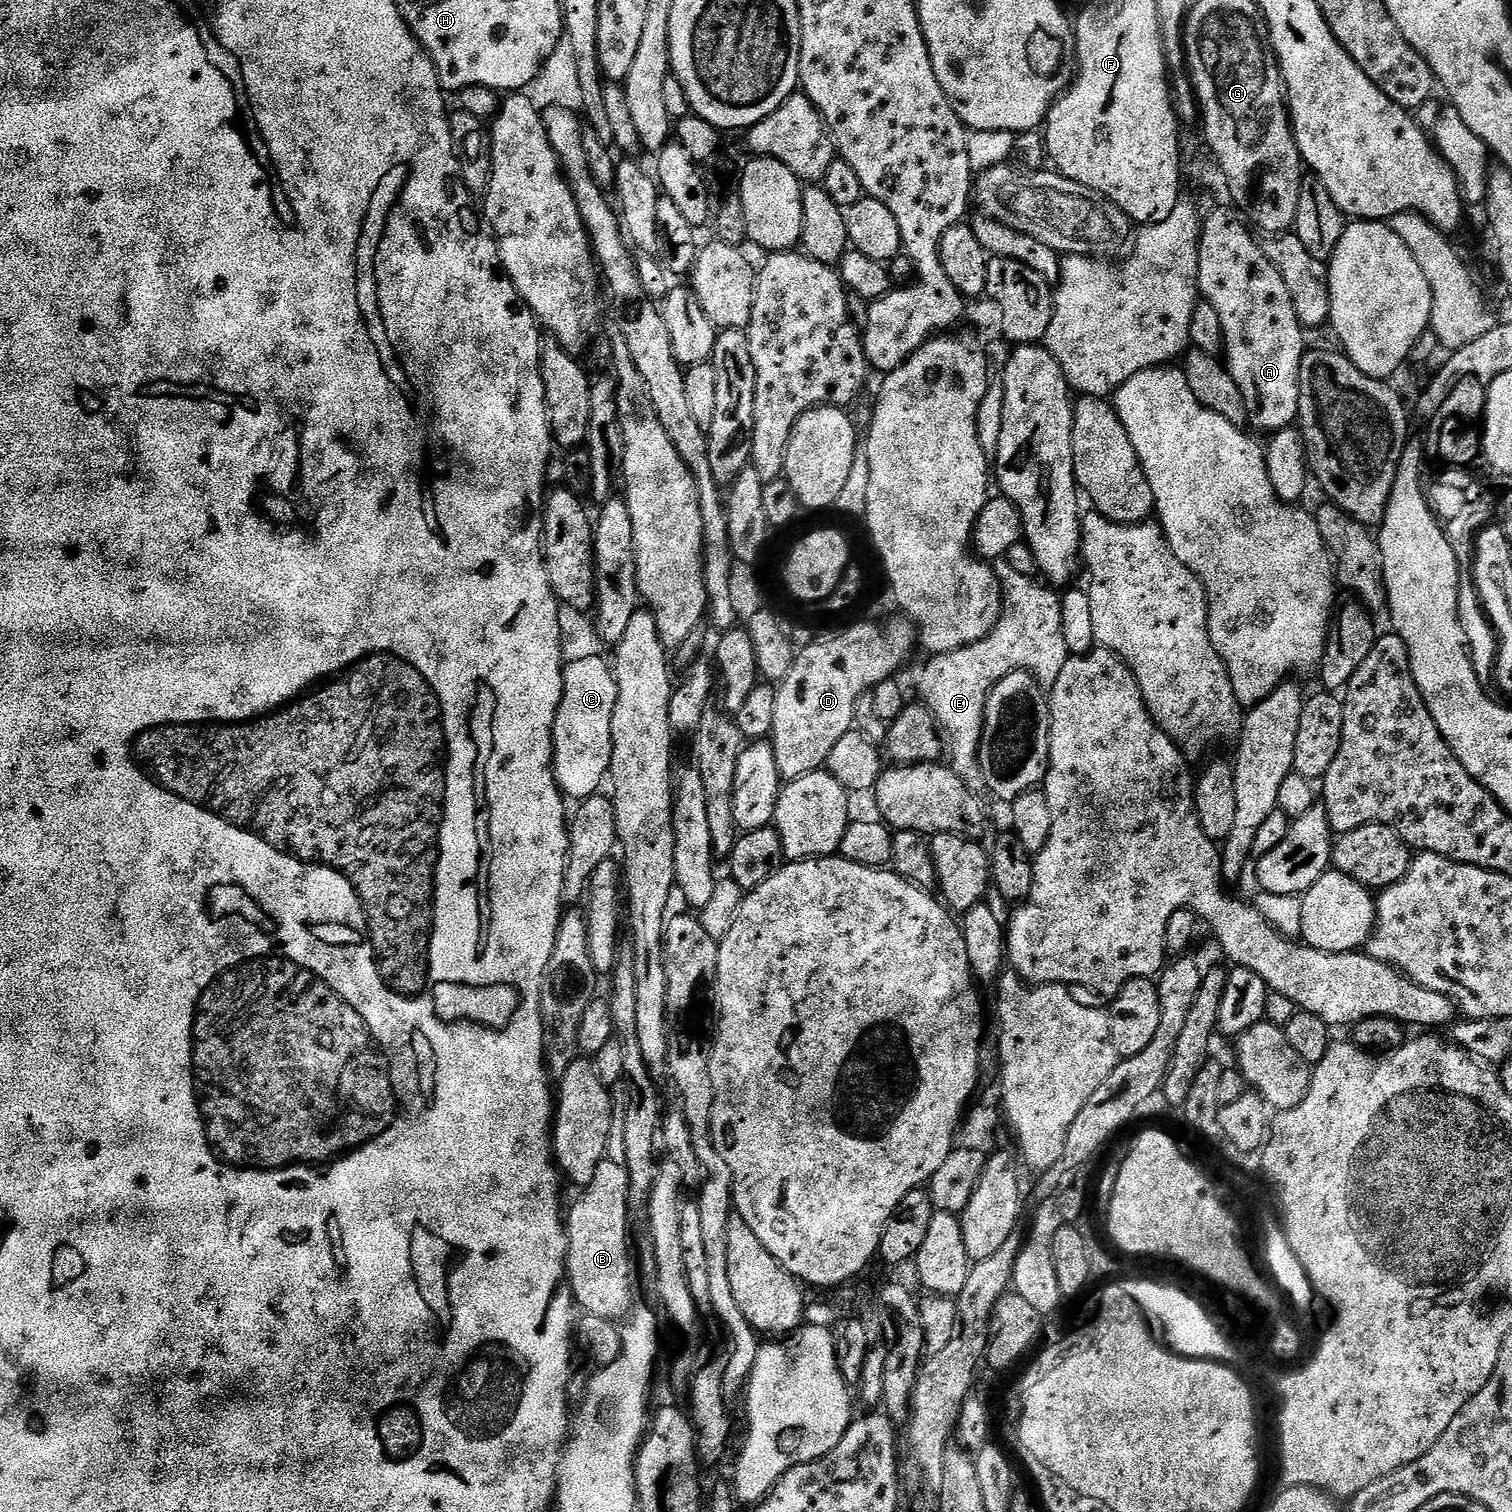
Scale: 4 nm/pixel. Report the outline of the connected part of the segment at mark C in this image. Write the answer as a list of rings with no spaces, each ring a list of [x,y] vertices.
[[[602,656],[565,665],[563,698],[555,716],[553,772],[561,793],[582,802],[599,793],[613,756],[613,714],[618,700],[615,671]]]

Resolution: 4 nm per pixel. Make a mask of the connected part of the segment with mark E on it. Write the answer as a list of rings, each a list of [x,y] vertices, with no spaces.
[[[1006,558],[993,563],[1004,590],[1004,613],[986,638],[965,648],[932,656],[920,672],[922,704],[932,712],[942,729],[946,752],[952,755],[950,767],[969,786],[979,785],[980,739],[988,711],[988,696],[1002,678],[1011,672],[1030,672],[1045,688],[1050,688],[1062,674],[1070,656],[1064,636],[1059,593],[1049,585],[1026,574],[1018,574]]]

